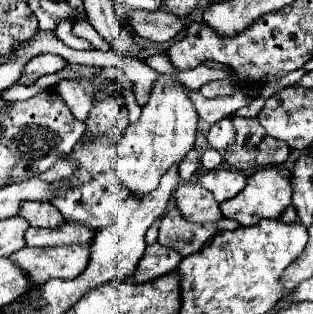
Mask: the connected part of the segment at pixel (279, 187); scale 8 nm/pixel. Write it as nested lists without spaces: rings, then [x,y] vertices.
[[[263,168],[247,178],[247,188],[235,196],[235,200],[227,200],[227,204],[221,204],[221,212],[225,218],[237,220],[241,226],[257,224],[263,218],[279,220],[285,208],[291,204],[291,172],[287,168]]]

